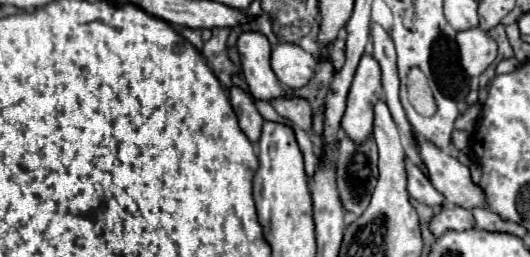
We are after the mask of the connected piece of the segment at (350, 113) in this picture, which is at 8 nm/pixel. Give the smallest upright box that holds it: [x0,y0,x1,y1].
[342,54,380,144]

